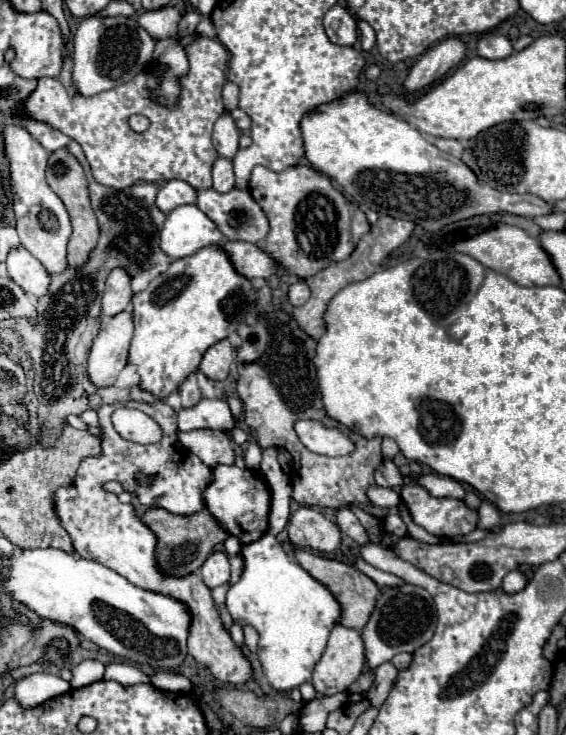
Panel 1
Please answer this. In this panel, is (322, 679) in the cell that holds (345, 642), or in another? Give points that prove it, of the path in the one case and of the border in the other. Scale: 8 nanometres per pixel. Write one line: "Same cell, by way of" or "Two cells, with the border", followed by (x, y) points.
Same cell, by way of (332, 664)

